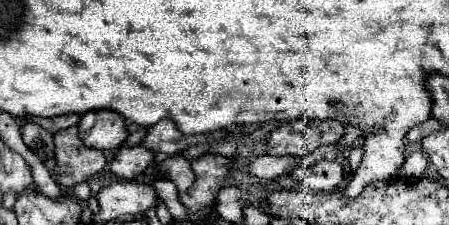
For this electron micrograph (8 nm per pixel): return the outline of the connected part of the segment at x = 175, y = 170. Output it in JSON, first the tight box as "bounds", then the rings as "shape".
{"bounds":[160,156,194,190],"shape":[[[182,156],[164,160],[164,164],[160,166],[160,174],[172,178],[178,184],[178,190],[186,190],[194,182],[194,172],[190,168],[190,160],[186,160]]]}

